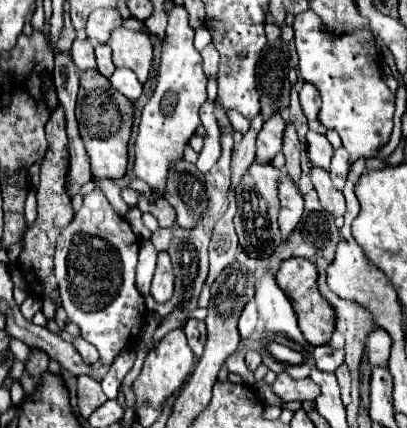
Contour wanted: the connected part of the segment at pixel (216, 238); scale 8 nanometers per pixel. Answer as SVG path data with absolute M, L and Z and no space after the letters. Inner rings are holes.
M232 189L228 191L228 199L230 199L228 211L214 225L214 231L212 231L212 241L210 241L210 249L208 249L210 271L208 271L208 279L204 281L204 285L212 285L214 279L218 277L218 273L226 265L230 265L234 261L234 255L236 255L238 237L236 237L236 231L234 231L234 225L232 225L232 217L236 213L236 203L234 203L234 197L232 197Z

